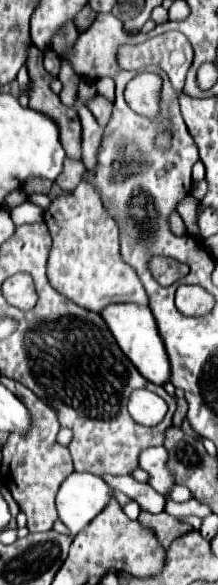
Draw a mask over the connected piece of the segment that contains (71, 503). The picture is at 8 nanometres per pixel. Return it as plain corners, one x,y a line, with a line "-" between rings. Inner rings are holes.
73,472
57,492
57,512
71,534
79,534
113,498
115,492
103,478

